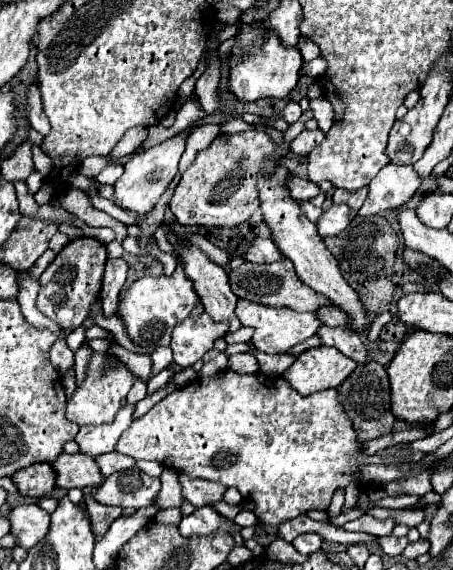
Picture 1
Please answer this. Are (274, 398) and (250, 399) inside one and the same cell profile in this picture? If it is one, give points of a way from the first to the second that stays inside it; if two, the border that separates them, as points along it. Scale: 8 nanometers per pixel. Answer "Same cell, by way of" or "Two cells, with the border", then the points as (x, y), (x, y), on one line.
Same cell, by way of (262, 394)

